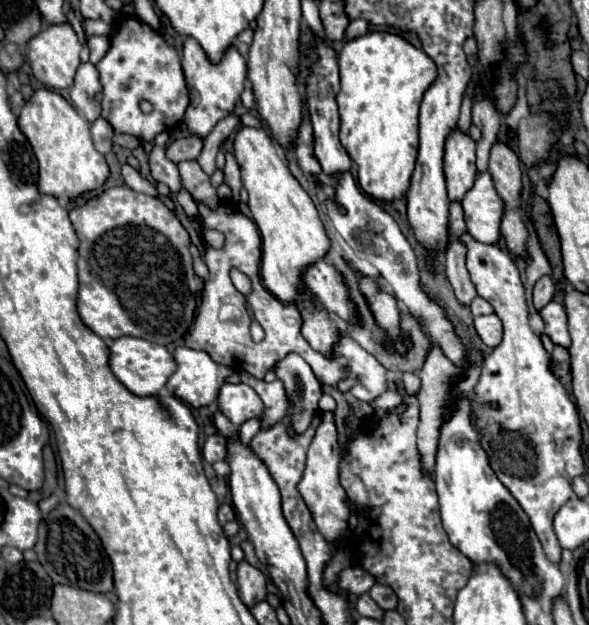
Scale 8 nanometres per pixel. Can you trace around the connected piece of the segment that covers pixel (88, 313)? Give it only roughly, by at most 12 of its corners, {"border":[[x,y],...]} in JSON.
{"border":[[122,184],[72,208],[78,314],[162,346],[204,280],[158,198]]}

